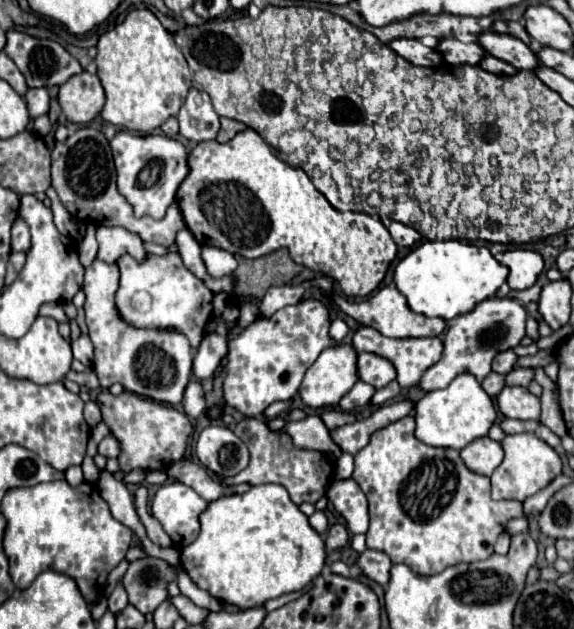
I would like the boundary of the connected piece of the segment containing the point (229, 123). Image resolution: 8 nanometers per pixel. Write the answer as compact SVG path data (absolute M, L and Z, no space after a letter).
M222 117L220 121L222 121L222 127L220 127L220 133L218 133L218 137L216 137L218 143L228 143L236 133L240 133L240 131L246 129L244 123L234 121L234 119L228 119L228 117Z

